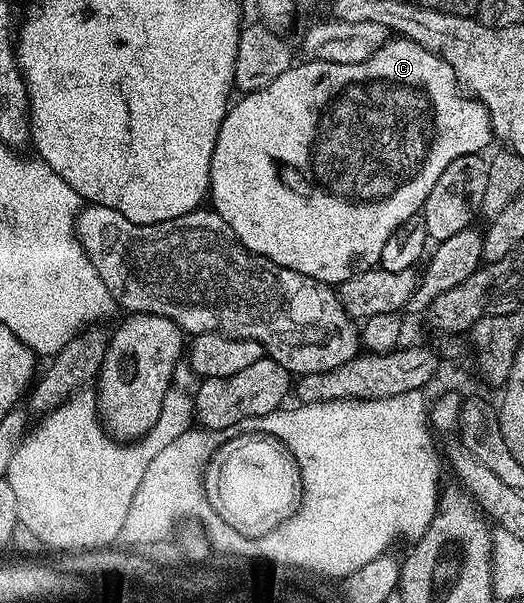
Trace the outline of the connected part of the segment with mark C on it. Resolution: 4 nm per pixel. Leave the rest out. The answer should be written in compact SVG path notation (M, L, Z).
M389 38L374 55L366 58L366 62L331 64L304 60L293 63L292 67L278 74L278 78L274 78L270 86L262 86L262 90L245 92L239 98L241 100L237 104L235 101L229 107L222 122L222 130L218 130L210 166L211 207L220 215L222 222L226 222L230 230L234 230L240 244L248 251L256 256L265 256L267 260L286 270L294 270L298 274L333 286L377 267L382 258L382 246L386 246L386 242L399 233L396 231L400 227L403 229L413 219L412 215L416 216L421 211L430 190L441 177L442 170L463 155L483 153L484 147L494 140L488 112L479 100L465 95L460 85L456 83L454 70L450 70L450 66L446 66L446 62L438 58L438 54L430 54L430 50L403 38Z

